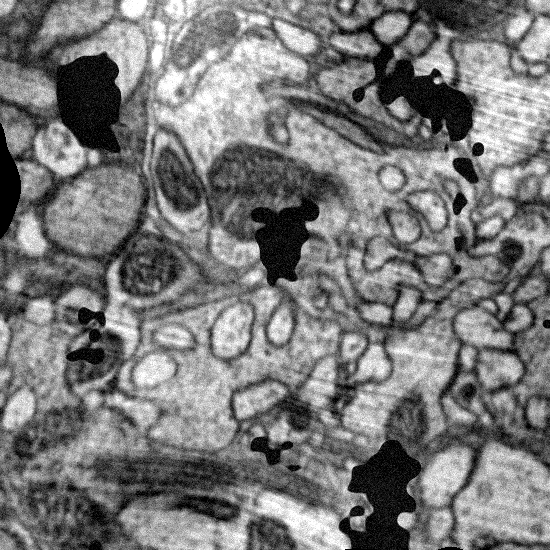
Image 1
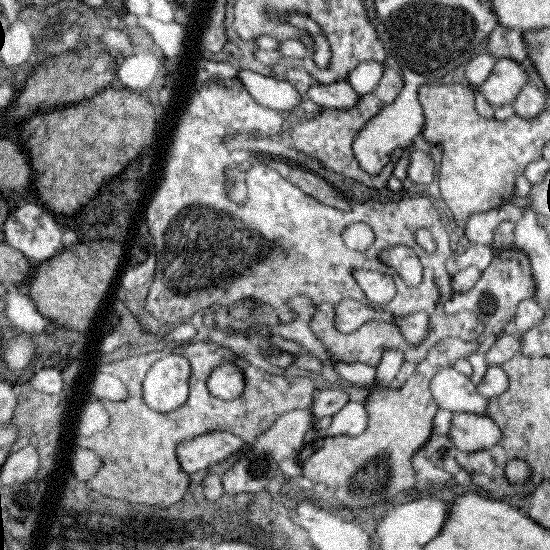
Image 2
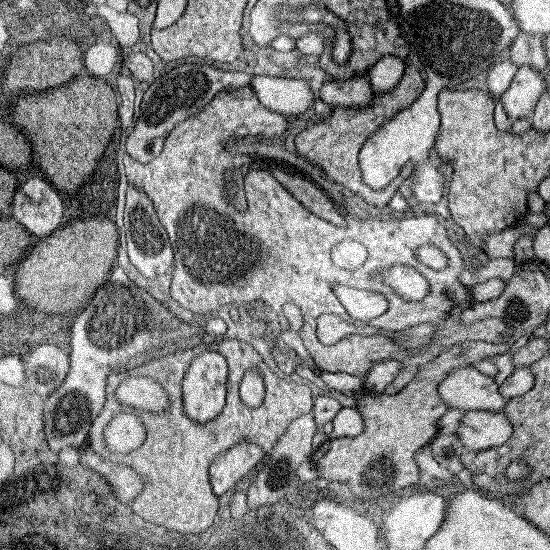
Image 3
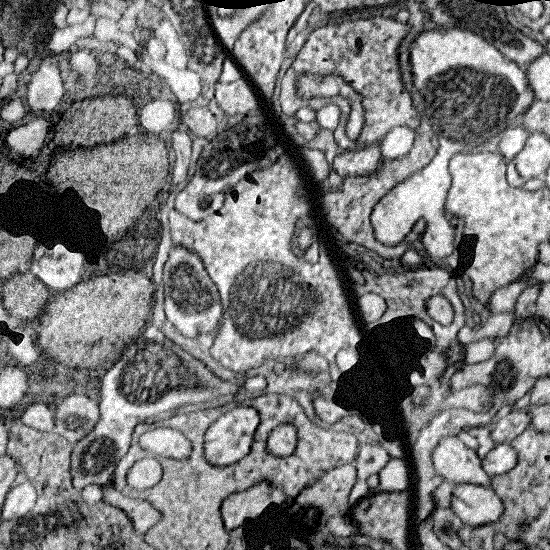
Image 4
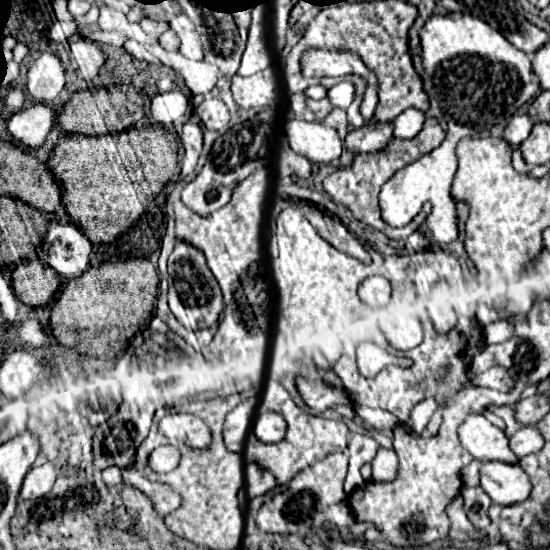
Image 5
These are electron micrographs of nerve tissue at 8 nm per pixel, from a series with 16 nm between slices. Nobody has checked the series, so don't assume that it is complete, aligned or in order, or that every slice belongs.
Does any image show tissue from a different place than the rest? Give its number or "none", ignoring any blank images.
none

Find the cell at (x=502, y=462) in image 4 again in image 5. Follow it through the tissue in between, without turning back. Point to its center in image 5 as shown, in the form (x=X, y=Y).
(x=528, y=440)

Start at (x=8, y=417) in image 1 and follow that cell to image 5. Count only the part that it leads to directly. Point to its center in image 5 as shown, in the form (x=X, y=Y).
(x=40, y=482)

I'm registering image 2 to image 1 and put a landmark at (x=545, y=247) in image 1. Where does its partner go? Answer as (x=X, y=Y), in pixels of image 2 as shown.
(x=521, y=300)

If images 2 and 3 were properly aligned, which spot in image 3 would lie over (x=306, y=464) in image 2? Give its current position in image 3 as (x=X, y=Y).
(x=318, y=466)

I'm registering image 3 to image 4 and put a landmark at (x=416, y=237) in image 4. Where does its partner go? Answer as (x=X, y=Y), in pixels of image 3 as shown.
(x=403, y=182)

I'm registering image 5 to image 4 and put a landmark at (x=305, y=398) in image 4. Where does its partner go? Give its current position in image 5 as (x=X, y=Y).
(x=291, y=384)

